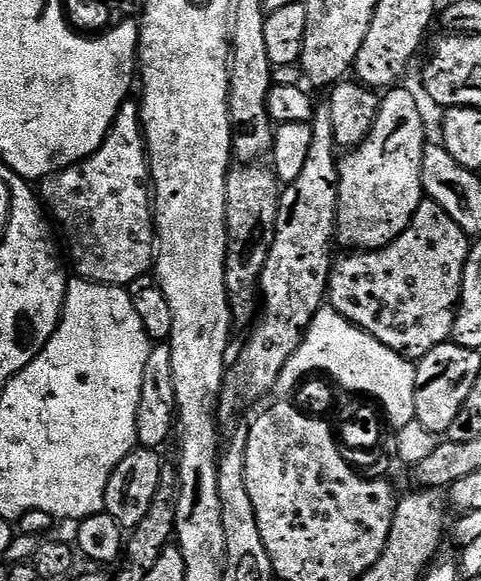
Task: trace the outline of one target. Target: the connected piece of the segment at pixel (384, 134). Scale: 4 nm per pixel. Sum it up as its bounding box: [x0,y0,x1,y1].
[335,86,426,250]

